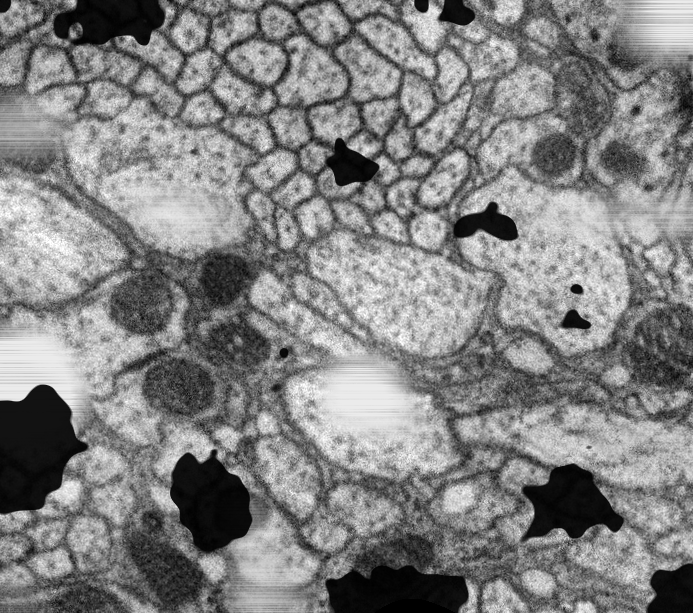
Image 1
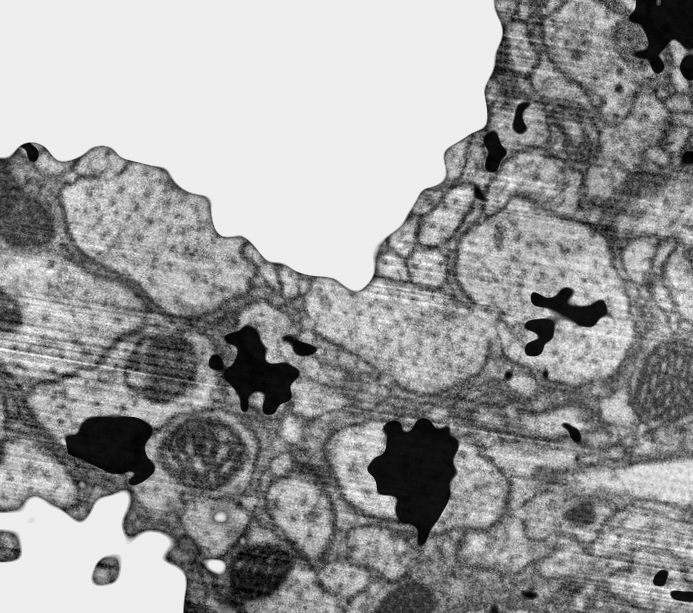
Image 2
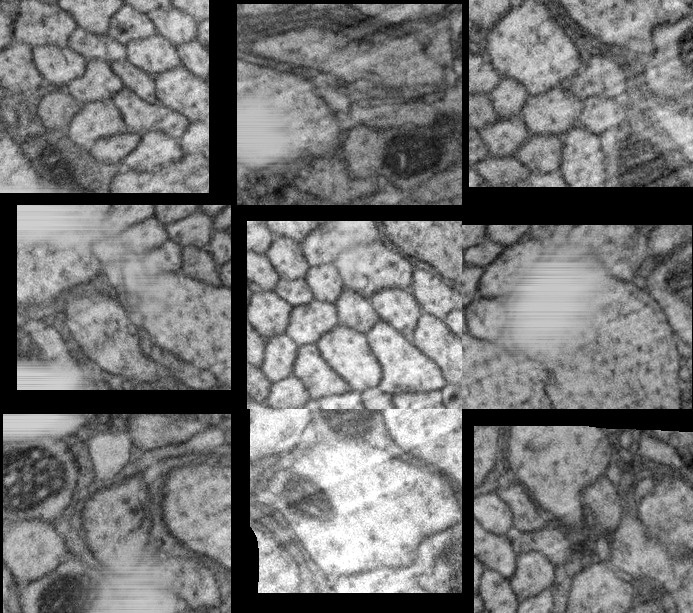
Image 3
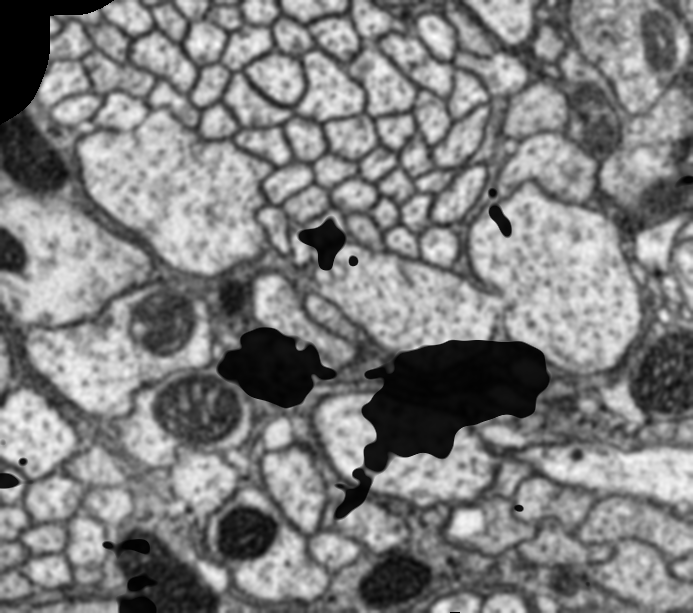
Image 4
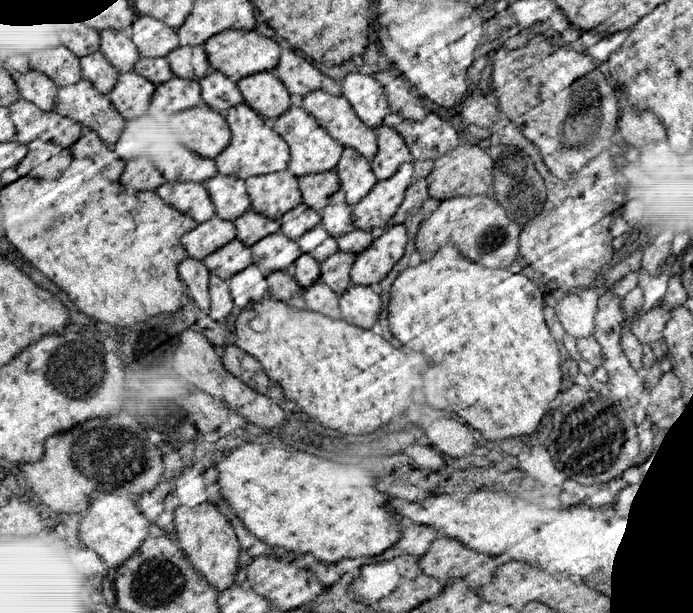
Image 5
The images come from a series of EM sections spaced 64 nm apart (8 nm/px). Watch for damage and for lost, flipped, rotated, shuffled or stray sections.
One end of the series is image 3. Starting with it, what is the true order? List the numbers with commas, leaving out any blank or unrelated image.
3, 2, 4, 5, 1

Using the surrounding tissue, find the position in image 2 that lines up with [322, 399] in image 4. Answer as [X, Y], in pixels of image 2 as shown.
[322, 434]

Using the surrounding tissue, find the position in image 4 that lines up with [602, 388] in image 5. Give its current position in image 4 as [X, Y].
[684, 325]

